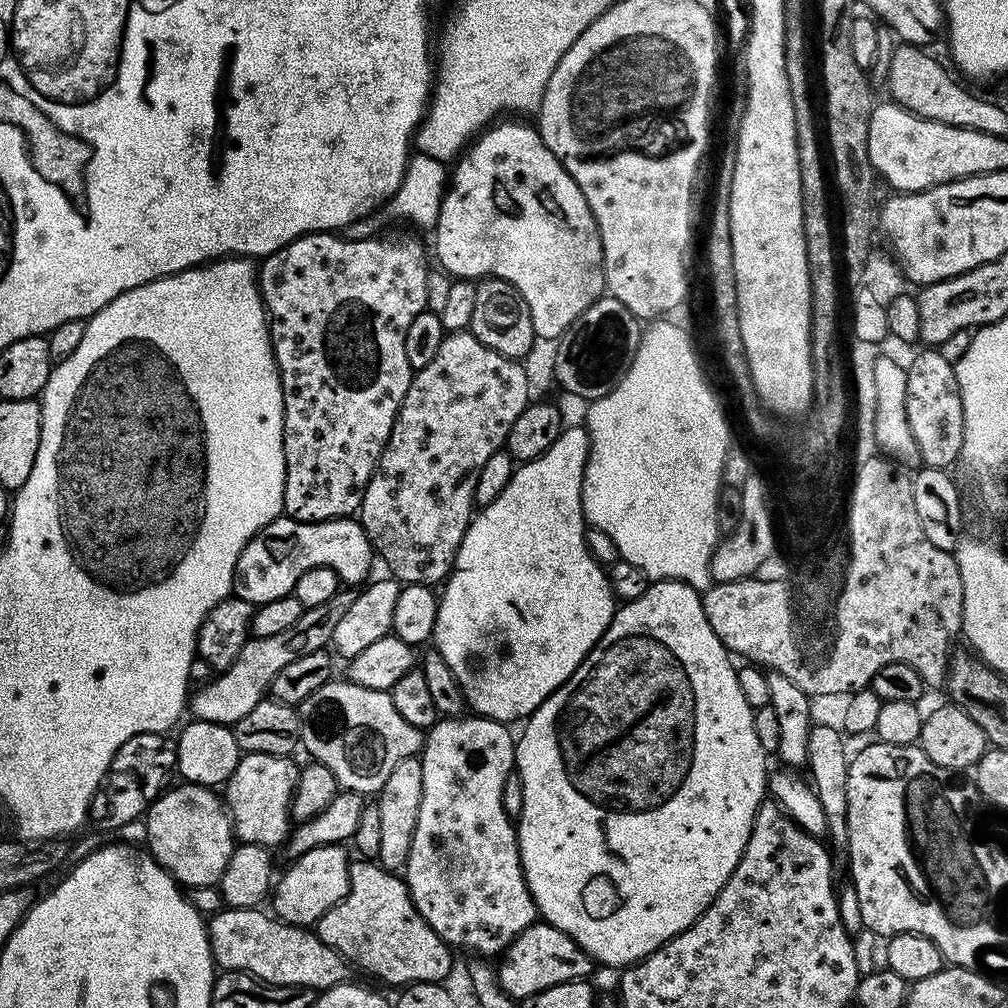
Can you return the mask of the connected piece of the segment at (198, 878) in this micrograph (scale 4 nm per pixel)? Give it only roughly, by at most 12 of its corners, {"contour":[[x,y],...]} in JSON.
{"contour":[[180,782],[146,813],[147,851],[185,889],[219,885],[232,818]]}

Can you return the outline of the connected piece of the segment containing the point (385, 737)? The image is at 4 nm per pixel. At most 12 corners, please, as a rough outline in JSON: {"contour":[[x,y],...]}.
{"contour":[[336,678],[298,706],[300,742],[379,794],[425,733],[387,691]]}

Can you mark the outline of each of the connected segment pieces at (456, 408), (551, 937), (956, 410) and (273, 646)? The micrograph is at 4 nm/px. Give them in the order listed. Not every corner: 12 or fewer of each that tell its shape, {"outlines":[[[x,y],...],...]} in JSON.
{"outlines":[[[471,331],[419,369],[358,521],[447,580],[528,372]],[[537,922],[499,957],[502,990],[522,1002],[591,977],[570,934]],[[925,347],[906,364],[906,420],[925,468],[960,459],[956,365]],[[353,593],[305,608],[290,630],[249,638],[191,693],[191,715],[234,726],[278,670],[323,652]]]}

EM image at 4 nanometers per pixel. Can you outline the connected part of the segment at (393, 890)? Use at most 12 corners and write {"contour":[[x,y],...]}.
{"contour":[[353,859],[320,941],[384,984],[447,981],[453,949],[403,879]]}

